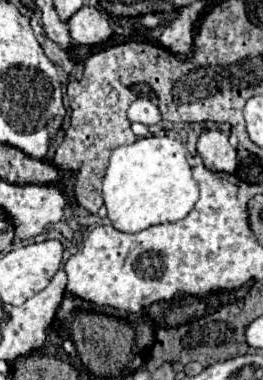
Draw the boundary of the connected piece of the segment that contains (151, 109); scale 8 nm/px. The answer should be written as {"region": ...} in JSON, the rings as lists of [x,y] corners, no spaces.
{"region":[[[139,96],[138,100],[134,100],[128,108],[128,120],[130,122],[142,122],[146,126],[158,124],[160,122],[160,110],[157,103],[149,98]]]}

